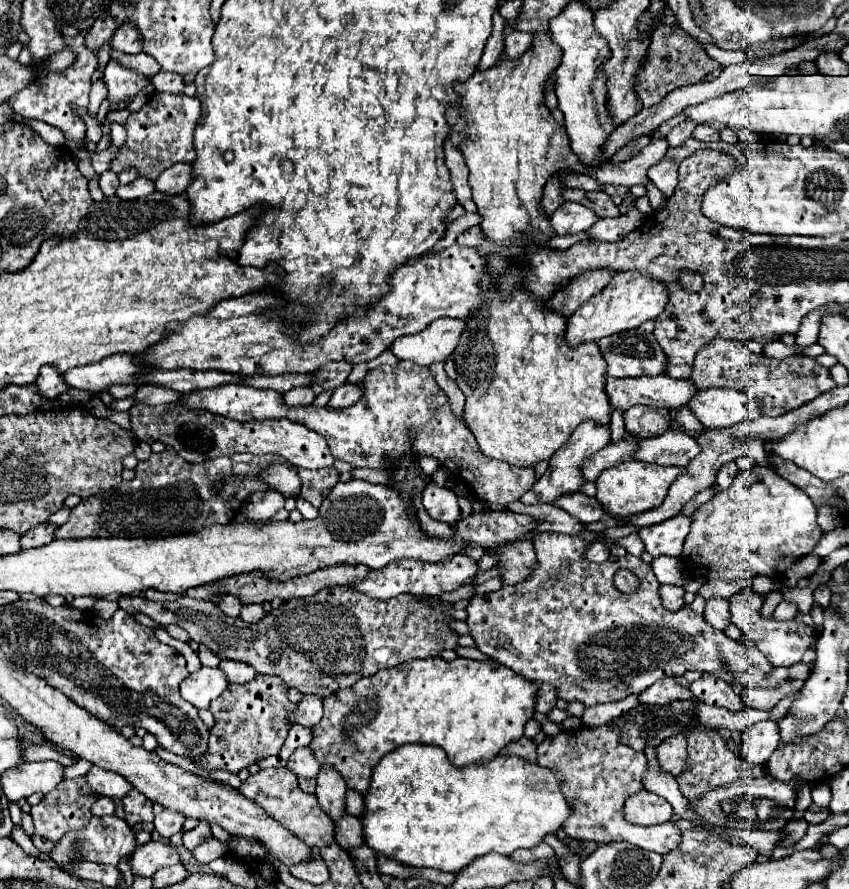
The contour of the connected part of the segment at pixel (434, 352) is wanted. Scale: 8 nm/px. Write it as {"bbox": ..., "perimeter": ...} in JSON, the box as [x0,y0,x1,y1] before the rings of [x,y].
{"bbox":[391,318,465,366],"perimeter":[[[439,318],[419,334],[397,338],[397,342],[391,346],[391,352],[397,358],[409,358],[421,366],[431,366],[433,362],[443,362],[453,354],[465,328],[465,320]]]}

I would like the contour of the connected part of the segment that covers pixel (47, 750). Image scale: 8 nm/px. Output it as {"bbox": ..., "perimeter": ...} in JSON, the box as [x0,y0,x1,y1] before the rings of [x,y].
{"bbox":[21,742,76,766],"perimeter":[[[21,742],[23,750],[25,750],[25,760],[29,762],[37,762],[37,760],[55,760],[55,762],[61,762],[63,766],[71,766],[76,762],[71,756],[65,756],[65,754],[59,754],[55,752],[51,746],[47,744],[25,744]]]}

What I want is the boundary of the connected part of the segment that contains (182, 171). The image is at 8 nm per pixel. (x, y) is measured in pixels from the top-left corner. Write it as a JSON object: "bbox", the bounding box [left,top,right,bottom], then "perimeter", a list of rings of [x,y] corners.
{"bbox":[155,162,193,194],"perimeter":[[[181,162],[181,164],[173,164],[169,170],[165,170],[155,180],[155,188],[165,194],[181,194],[187,190],[191,180],[193,180],[193,166],[189,162]]]}

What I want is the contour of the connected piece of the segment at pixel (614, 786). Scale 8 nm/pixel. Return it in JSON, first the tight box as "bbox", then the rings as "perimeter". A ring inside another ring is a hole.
{"bbox":[537,720,681,854],"perimeter":[[[617,720],[603,726],[583,726],[575,732],[559,732],[557,736],[547,736],[539,746],[537,764],[557,770],[563,780],[563,794],[573,804],[573,816],[569,816],[563,830],[575,840],[595,840],[597,844],[609,844],[617,840],[631,842],[643,850],[653,850],[665,854],[677,848],[681,840],[681,830],[667,822],[665,828],[643,828],[625,820],[623,806],[627,794],[643,788],[643,774],[647,772],[645,752],[637,752],[621,742],[623,728],[613,728]]]}

